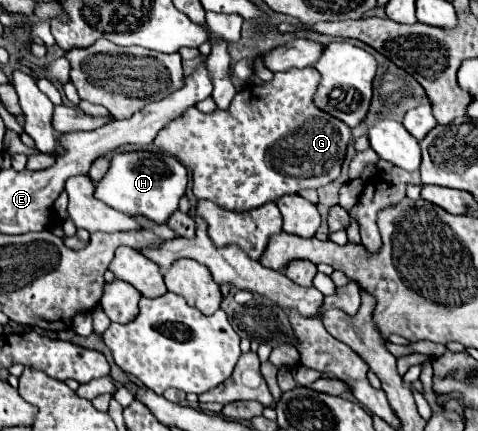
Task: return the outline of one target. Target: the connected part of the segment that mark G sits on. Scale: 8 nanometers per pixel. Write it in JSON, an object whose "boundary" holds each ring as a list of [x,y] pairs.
{"boundary":[[[310,67],[274,73],[274,79],[270,83],[264,83],[260,87],[244,87],[244,91],[234,97],[228,111],[216,109],[214,113],[202,113],[196,107],[186,109],[178,119],[160,129],[154,145],[160,151],[178,157],[188,169],[192,169],[196,199],[208,199],[228,211],[248,211],[268,201],[276,201],[284,193],[324,187],[340,175],[346,145],[352,135],[350,127],[326,115],[312,103],[318,81],[318,71]]]}

